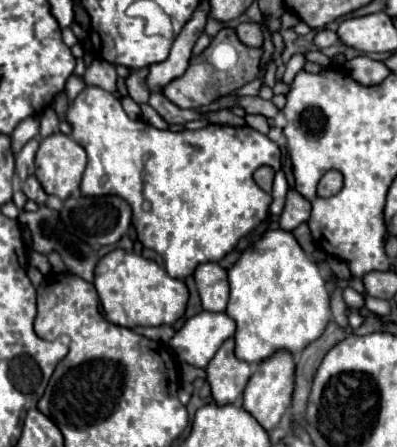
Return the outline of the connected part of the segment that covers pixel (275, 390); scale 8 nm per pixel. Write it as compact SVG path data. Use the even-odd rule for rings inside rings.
M277 351L277 355L261 361L255 369L253 375L245 387L243 393L243 409L255 417L255 421L265 429L271 431L283 417L283 413L291 407L291 395L293 395L293 385L295 385L295 371L293 371L293 359L291 353L287 351Z

